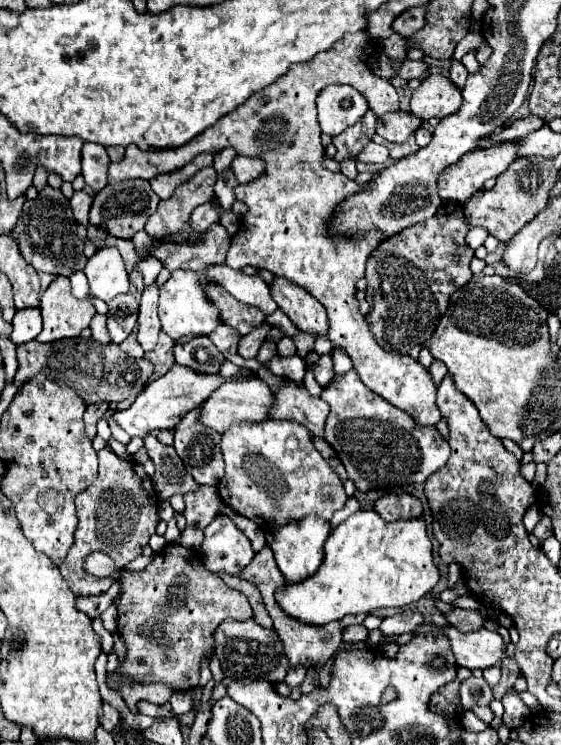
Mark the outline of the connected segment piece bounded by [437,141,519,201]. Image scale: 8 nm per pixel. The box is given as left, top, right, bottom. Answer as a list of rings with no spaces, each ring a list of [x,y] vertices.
[[[503,141],[497,145],[491,145],[487,149],[475,149],[471,153],[467,153],[467,157],[461,157],[455,165],[447,167],[441,175],[439,175],[439,197],[443,201],[467,201],[467,197],[471,197],[471,193],[477,193],[479,189],[483,189],[483,183],[491,177],[499,177],[515,159],[519,153],[519,145],[515,141]]]

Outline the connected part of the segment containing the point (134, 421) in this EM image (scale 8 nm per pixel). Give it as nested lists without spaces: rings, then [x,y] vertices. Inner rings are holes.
[[[175,363],[163,377],[147,383],[131,407],[127,407],[123,411],[115,411],[111,415],[111,419],[129,437],[135,437],[135,435],[145,437],[151,431],[173,429],[187,411],[191,411],[195,405],[203,403],[221,383],[225,383],[225,379],[221,375],[201,375],[201,373],[195,373],[195,371]]]

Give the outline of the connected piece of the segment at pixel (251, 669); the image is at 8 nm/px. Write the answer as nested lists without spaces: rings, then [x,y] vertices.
[[[227,619],[215,629],[213,639],[215,639],[215,655],[219,657],[223,675],[227,679],[237,679],[241,683],[251,683],[257,679],[281,683],[285,679],[289,661],[283,651],[283,643],[279,641],[279,635],[275,631],[263,629],[253,619],[245,619],[245,621]]]

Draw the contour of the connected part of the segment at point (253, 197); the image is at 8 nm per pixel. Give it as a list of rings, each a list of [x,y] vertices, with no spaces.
[[[367,31],[365,33],[349,33],[347,37],[343,37],[343,41],[335,43],[335,49],[329,49],[327,53],[319,53],[319,57],[315,57],[315,61],[309,61],[307,65],[295,65],[295,69],[289,69],[283,77],[279,77],[279,81],[275,81],[275,85],[269,85],[267,89],[263,89],[263,93],[255,93],[255,97],[251,97],[251,101],[247,101],[247,105],[239,105],[239,109],[235,109],[235,113],[227,113],[227,117],[221,117],[215,125],[211,125],[211,129],[205,129],[199,137],[195,137],[195,141],[189,141],[187,145],[181,145],[175,149],[151,149],[151,151],[141,151],[137,145],[129,145],[125,149],[125,157],[121,161],[109,165],[107,181],[111,185],[115,185],[119,181],[137,179],[137,177],[151,179],[159,173],[169,173],[171,169],[179,169],[179,167],[187,165],[189,161],[193,161],[193,157],[197,157],[203,151],[219,153],[225,147],[233,147],[237,151],[237,155],[259,157],[261,161],[265,161],[263,175],[259,175],[255,181],[251,181],[247,185],[237,185],[237,189],[235,189],[235,197],[239,201],[243,201],[249,207],[249,211],[239,219],[239,231],[233,235],[231,249],[227,251],[225,263],[233,265],[235,269],[243,269],[245,265],[263,267],[275,275],[283,275],[285,279],[291,279],[293,283],[301,285],[303,289],[307,289],[327,309],[327,317],[329,317],[327,337],[331,339],[333,347],[343,347],[349,353],[349,357],[353,361],[353,369],[359,373],[361,381],[369,389],[373,389],[375,393],[385,397],[391,405],[407,411],[421,425],[437,425],[437,421],[441,419],[441,411],[435,403],[437,387],[431,379],[429,369],[423,367],[417,359],[413,359],[409,355],[391,355],[383,347],[379,347],[377,341],[373,339],[373,333],[369,331],[365,317],[359,311],[359,301],[355,297],[355,293],[357,293],[355,283],[365,277],[367,259],[369,259],[371,251],[385,237],[379,231],[371,231],[361,239],[337,239],[337,243],[335,243],[333,239],[329,239],[329,233],[327,233],[327,221],[329,221],[335,205],[339,201],[343,201],[345,197],[361,191],[363,185],[357,185],[355,181],[347,179],[343,173],[333,173],[323,167],[321,159],[325,155],[325,149],[321,145],[321,129],[319,129],[319,121],[317,121],[315,99],[327,85],[351,85],[367,99],[369,109],[375,115],[381,117],[387,111],[397,111],[399,97],[397,97],[395,87],[391,85],[391,81],[375,75],[369,67],[369,59],[377,51],[379,51],[379,43],[373,41]]]

